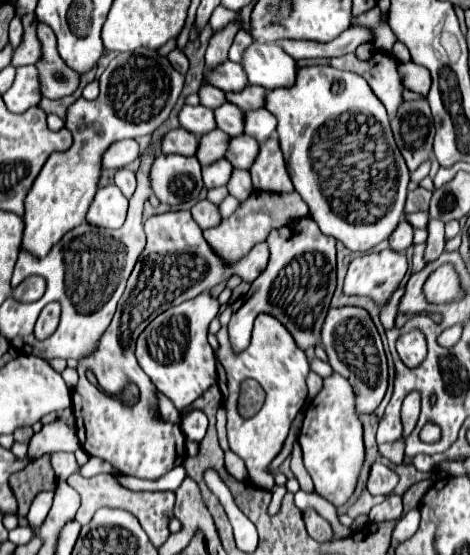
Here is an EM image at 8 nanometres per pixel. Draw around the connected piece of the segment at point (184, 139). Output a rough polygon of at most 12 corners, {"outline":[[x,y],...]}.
{"outline":[[182,127],[162,139],[164,153],[196,155],[200,139]]}

